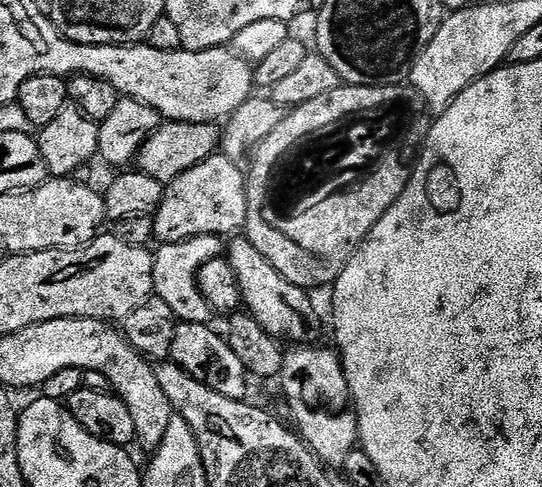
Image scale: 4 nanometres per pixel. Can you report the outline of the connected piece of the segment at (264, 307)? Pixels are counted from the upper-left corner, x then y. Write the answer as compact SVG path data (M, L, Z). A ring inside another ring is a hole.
M244 234L233 235L227 241L226 259L232 267L236 285L240 287L243 307L248 315L253 316L258 322L258 326L262 326L266 334L281 342L307 341L304 339L311 334L312 324L304 317L304 312L300 308L307 306L309 293L303 288L286 282L286 278L282 278L282 274L278 274L278 270L274 270L274 266L270 266L270 262L262 258L258 250L254 250L253 243Z

